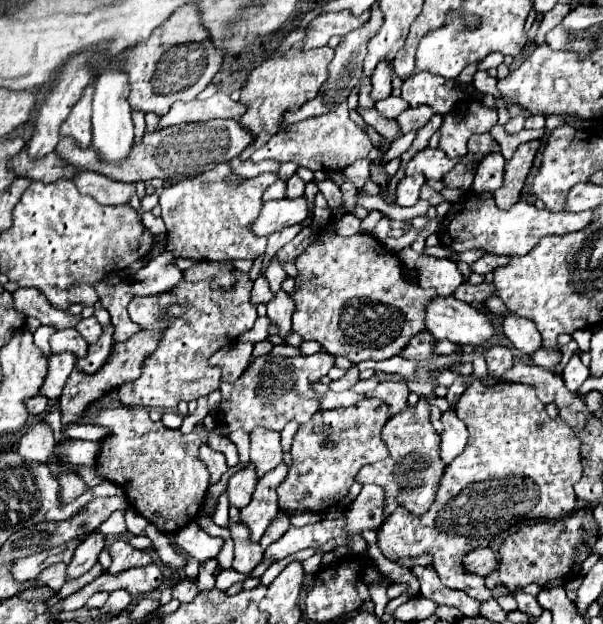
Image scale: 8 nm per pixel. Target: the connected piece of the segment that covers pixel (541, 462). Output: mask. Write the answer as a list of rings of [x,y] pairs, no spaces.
[[[474,383],[462,393],[462,399],[458,399],[456,415],[468,427],[470,437],[462,455],[446,465],[434,505],[422,517],[412,517],[406,509],[398,507],[386,525],[380,527],[378,547],[390,561],[396,561],[398,557],[418,557],[424,553],[432,555],[432,565],[446,587],[460,589],[466,595],[484,601],[492,597],[492,593],[482,585],[482,577],[464,573],[464,555],[478,545],[486,545],[486,539],[502,535],[504,529],[510,529],[520,521],[562,519],[570,515],[576,509],[574,483],[582,477],[580,441],[562,419],[550,419],[544,403],[536,397],[536,391],[522,383],[498,383],[486,391],[480,383]]]

